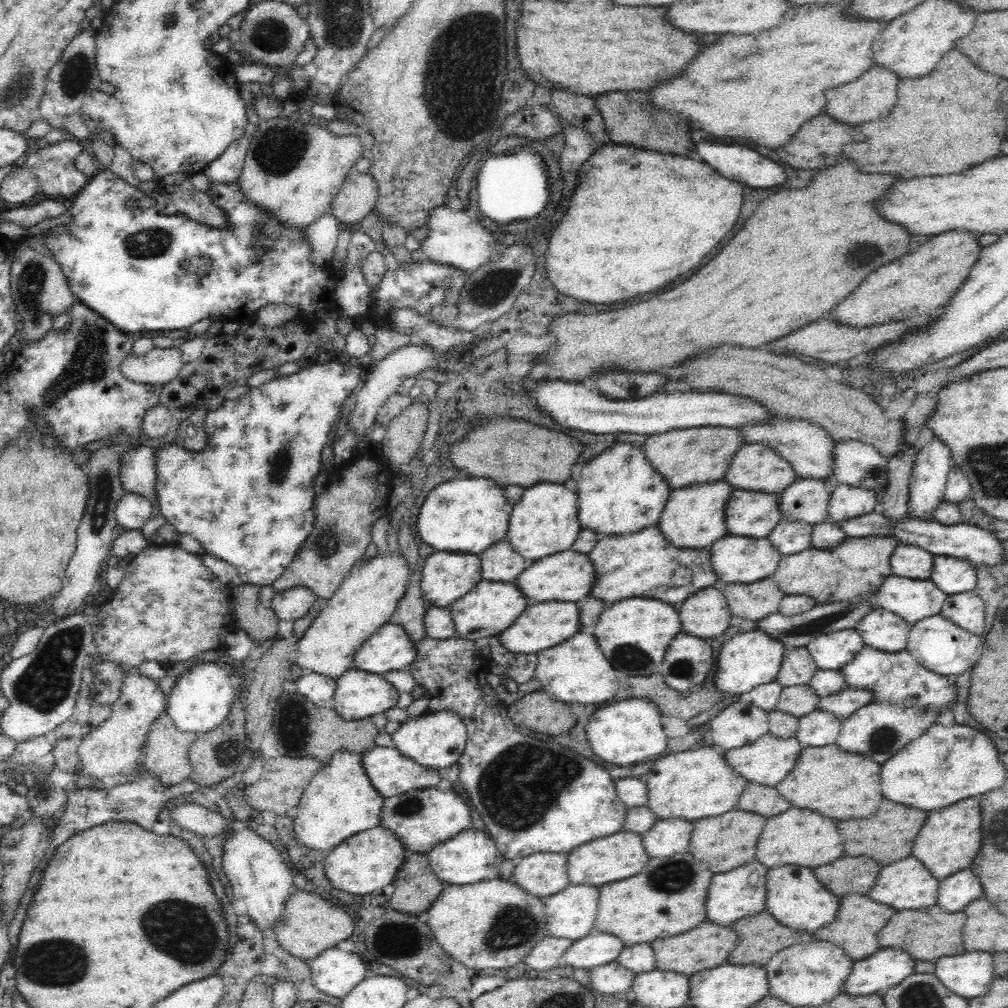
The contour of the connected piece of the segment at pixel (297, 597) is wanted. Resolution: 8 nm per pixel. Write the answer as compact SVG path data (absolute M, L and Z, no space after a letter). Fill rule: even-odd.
M293 587L275 594L271 599L271 609L279 620L298 620L302 618L318 596L310 589L304 587Z

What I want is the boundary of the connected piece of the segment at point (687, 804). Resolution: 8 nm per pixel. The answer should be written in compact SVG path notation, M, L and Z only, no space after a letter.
M713 745L661 757L644 777L648 789L646 805L658 819L681 818L694 822L715 817L736 808L740 794L749 783L724 759L724 752Z

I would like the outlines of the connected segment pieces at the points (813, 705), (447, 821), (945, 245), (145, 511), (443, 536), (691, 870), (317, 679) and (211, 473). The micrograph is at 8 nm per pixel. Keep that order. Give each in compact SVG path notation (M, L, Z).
M810 685L783 687L775 708L778 711L801 717L818 708L820 697Z
M435 787L422 790L411 790L385 798L380 810L380 825L390 829L400 841L404 849L416 850L417 853L427 853L437 844L450 840L458 832L470 826L470 804L462 796L452 791L437 790Z
M952 230L926 240L912 253L902 256L872 272L844 302L831 311L831 318L850 327L869 327L892 321L918 320L933 315L964 286L971 266L978 261L982 247L976 233L966 230Z
M135 493L125 494L116 503L115 520L118 528L141 530L152 518L152 502Z
M456 478L436 486L425 496L420 506L415 534L427 545L432 546L434 551L482 554L494 543L505 540L509 528L512 504L504 498L504 490L496 482L488 478Z
M672 854L670 858L652 857L638 874L621 881L600 886L598 890L598 910L594 927L605 934L620 938L626 947L634 944L651 944L658 939L670 938L693 930L706 920L706 894L710 886L710 878L714 874L708 870L704 862L692 858L692 854Z
M312 671L305 672L295 681L296 692L304 694L316 707L328 707L332 705L335 679Z
M335 356L329 363L315 364L290 375L279 375L270 382L265 382L262 386L252 387L244 396L236 398L235 401L225 400L216 410L209 411L206 414L206 420L204 420L207 443L202 452L187 453L173 443L160 446L157 450L157 484L155 485L160 516L174 527L176 535L190 534L190 536L200 541L206 553L210 553L236 567L242 584L257 585L260 588L272 586L280 574L287 570L291 562L295 560L296 551L303 548L303 544L315 524L317 515L314 510L315 492L313 487L315 486L316 477L321 471L322 450L326 446L328 433L338 423L341 414L340 410L343 408L342 402L348 398L349 394L360 382L360 371L361 367L356 362Z

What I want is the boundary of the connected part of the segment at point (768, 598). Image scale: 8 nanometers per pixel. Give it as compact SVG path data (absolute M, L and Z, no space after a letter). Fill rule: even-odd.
M773 574L750 585L728 585L717 580L717 590L724 593L731 613L742 622L756 622L779 612L780 601L785 595L779 590Z

